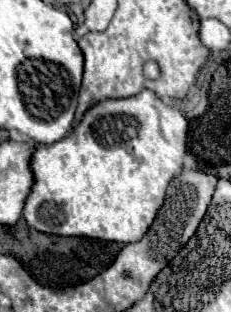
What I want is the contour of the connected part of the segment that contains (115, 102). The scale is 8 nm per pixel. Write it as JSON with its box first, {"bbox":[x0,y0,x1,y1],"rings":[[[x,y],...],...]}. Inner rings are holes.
{"bbox":[23,91,189,243],"rings":[[[141,91],[129,99],[107,99],[105,103],[97,103],[67,137],[53,145],[37,145],[31,159],[35,185],[25,203],[23,219],[29,227],[47,235],[137,243],[157,217],[171,179],[183,169],[187,129],[189,119],[179,109],[165,105],[151,91]]]}

